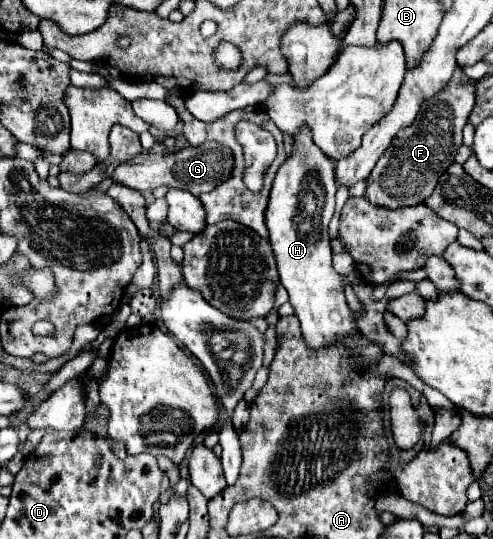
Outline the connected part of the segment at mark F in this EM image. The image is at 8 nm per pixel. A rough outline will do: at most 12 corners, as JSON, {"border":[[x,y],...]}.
{"border":[[456,69],[368,177],[388,209],[422,203],[474,107]]}

